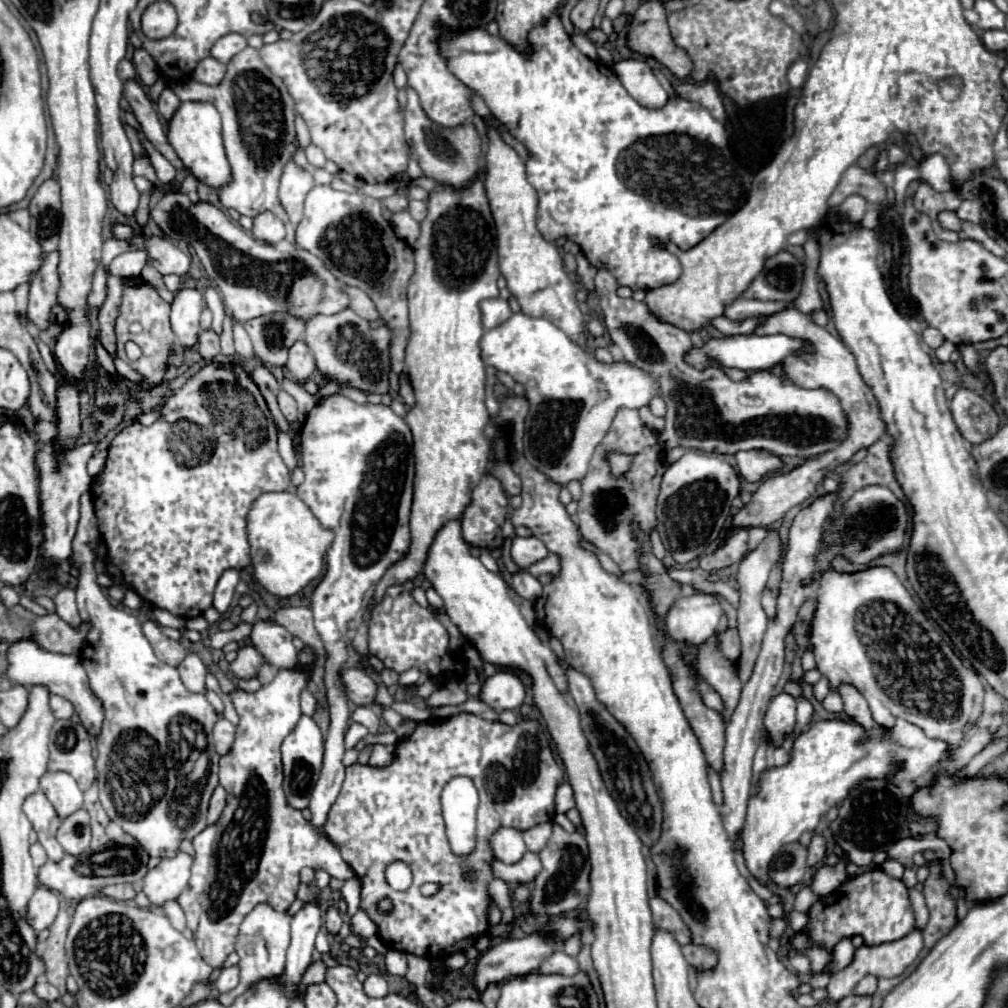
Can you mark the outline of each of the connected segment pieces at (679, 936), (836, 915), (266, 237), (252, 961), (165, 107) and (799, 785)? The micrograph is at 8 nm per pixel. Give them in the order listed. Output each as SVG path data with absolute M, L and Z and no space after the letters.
M654 896L654 898L650 900L650 908L652 908L652 916L654 916L654 926L656 926L656 928L674 932L676 940L678 940L682 946L684 946L684 944L690 944L690 930L686 930L686 924L682 922L680 914L678 914L668 902L664 902L662 898Z
M880 868L850 878L846 882L846 894L836 892L834 896L820 898L808 912L808 926L806 934L820 946L832 950L834 944L842 938L852 938L856 934L864 936L864 942L868 946L884 944L884 942L894 942L908 932L912 932L914 926L914 912L908 900L908 888L904 886L902 880L890 878L886 872Z
M262 212L254 218L252 234L254 234L254 238L258 238L262 242L276 244L286 236L286 230L284 230L284 222L276 214Z
M258 904L242 922L240 936L236 940L236 954L240 956L240 984L218 996L218 1000L224 1006L230 1006L234 998L242 996L246 990L250 990L254 984L262 980L278 982L284 974L286 964L286 948L290 944L290 914L288 912L276 912L268 904Z
M166 88L166 90L162 92L160 100L158 100L158 112L160 112L160 116L162 116L164 120L170 120L170 118L174 116L174 110L178 110L178 106L180 106L178 96L176 96L170 88Z
M902 718L896 720L896 726L892 730L884 730L880 726L874 726L872 730L864 730L862 726L858 726L854 722L842 722L842 720L822 720L822 722L810 724L808 732L800 734L794 740L790 764L764 772L758 782L756 794L748 804L748 818L746 818L746 824L742 830L742 840L744 840L744 860L746 860L750 874L760 884L766 886L770 882L768 866L770 866L774 854L784 844L798 840L802 836L802 832L814 832L820 818L832 806L838 806L848 796L848 792L858 786L858 782L862 782L866 778L890 776L890 768L894 768L894 776L892 776L894 784L898 784L900 780L910 780L914 784L920 784L932 772L932 768L938 764L938 760L942 760L942 756L946 754L946 748L948 746L944 742L930 740L926 734L922 734L922 730L918 726L914 726Z

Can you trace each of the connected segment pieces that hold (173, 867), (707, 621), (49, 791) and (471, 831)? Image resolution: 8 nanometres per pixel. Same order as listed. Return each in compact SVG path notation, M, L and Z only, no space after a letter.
M178 852L174 858L162 858L160 864L144 878L144 892L148 900L162 906L166 900L178 898L190 880L192 860L194 858L186 852Z
M694 594L674 602L666 616L666 632L674 640L702 644L714 634L724 610L716 596Z
M46 772L40 778L40 790L48 796L48 800L54 804L56 812L60 814L60 818L70 816L72 812L76 812L84 798L82 792L78 788L78 784L74 782L74 778L66 772Z
M454 778L442 792L446 836L452 852L472 852L476 848L476 808L478 792L470 778Z

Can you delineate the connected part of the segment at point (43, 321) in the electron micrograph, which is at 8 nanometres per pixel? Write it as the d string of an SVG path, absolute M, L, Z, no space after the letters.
M50 252L46 256L44 266L32 278L32 282L30 282L30 296L28 296L28 318L40 330L46 330L50 326L50 310L56 304L58 288L60 288L58 254Z

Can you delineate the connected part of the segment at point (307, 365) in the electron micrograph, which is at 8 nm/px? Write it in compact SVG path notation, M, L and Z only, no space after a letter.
M302 340L294 342L294 346L290 346L290 358L288 358L284 370L288 370L288 374L294 380L310 378L310 374L314 370L314 356L310 354L310 348Z

